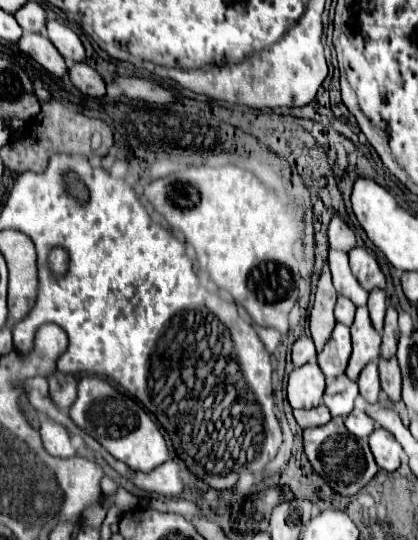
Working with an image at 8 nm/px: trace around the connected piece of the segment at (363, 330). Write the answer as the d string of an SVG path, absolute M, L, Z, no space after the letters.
M356 308L356 318L352 324L352 356L346 368L348 378L358 380L360 370L368 362L376 362L380 358L380 334L372 328L368 308Z

